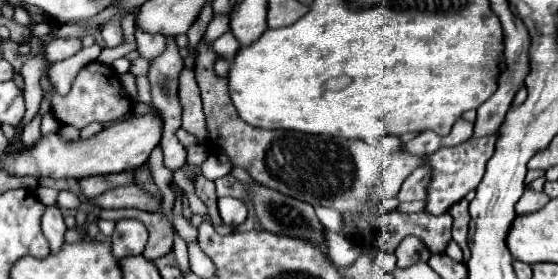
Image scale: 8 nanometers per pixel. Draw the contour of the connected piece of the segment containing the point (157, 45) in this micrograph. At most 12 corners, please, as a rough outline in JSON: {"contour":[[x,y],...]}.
{"contour":[[135,27],[137,51],[149,61],[165,51],[163,35]]}

